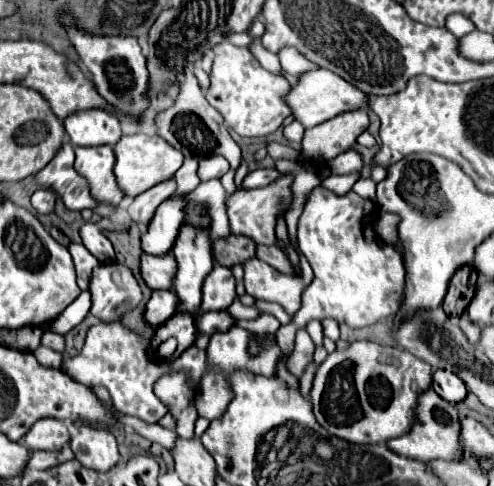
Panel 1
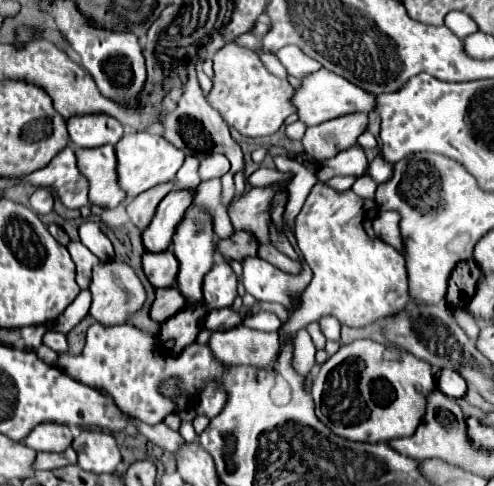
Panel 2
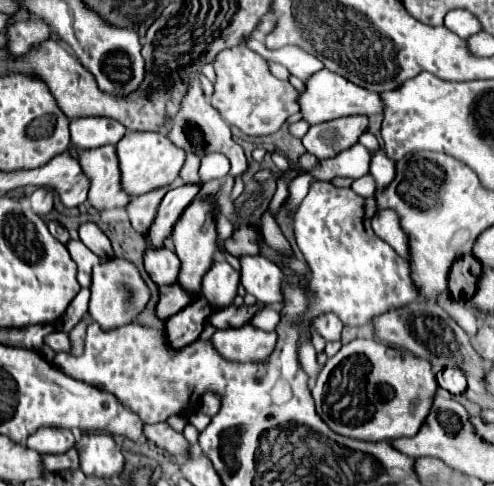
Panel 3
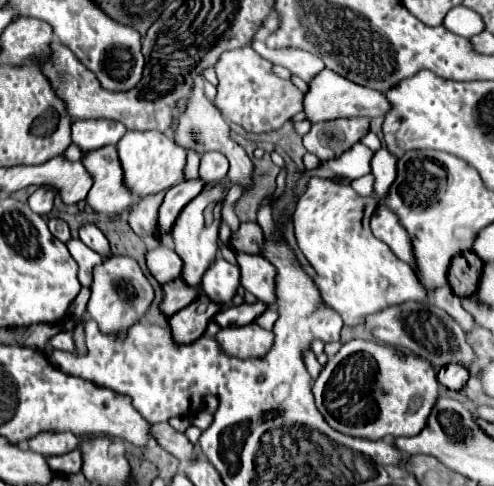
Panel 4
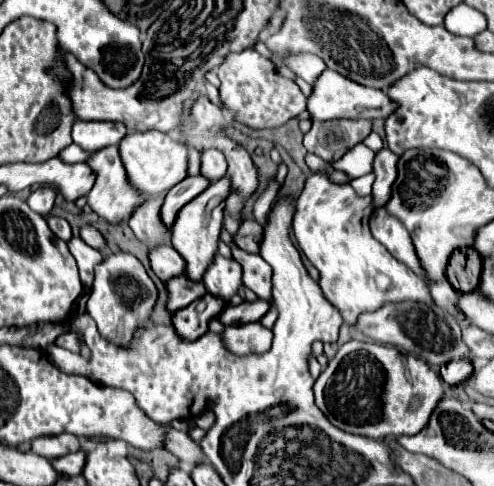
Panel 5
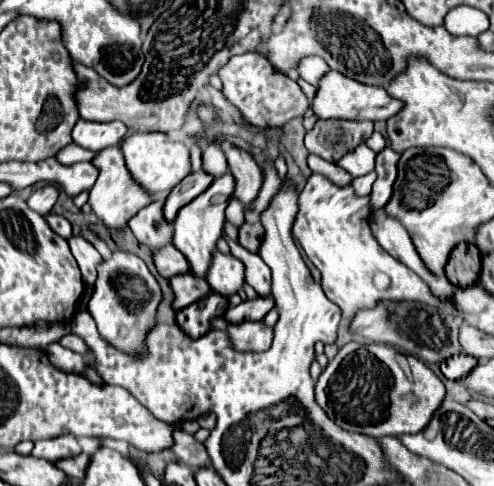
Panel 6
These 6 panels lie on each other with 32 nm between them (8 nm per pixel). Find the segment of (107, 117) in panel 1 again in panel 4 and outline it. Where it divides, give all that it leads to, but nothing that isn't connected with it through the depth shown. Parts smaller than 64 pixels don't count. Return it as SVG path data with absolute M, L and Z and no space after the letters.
M74 120L72 122L72 142L84 152L98 150L108 144L118 144L126 134L126 126L110 120Z

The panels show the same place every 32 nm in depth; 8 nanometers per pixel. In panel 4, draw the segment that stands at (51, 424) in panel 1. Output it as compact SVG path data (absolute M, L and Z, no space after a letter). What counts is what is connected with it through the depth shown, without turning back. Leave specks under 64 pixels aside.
M42 432L40 436L34 436L30 442L28 442L30 450L32 452L38 452L46 458L50 456L62 456L66 452L72 452L78 448L78 438L72 436L70 432Z

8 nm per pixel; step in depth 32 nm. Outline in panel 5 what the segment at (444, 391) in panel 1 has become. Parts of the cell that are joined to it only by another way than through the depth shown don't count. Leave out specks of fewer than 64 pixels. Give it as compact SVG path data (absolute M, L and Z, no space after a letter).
M452 360L448 364L442 366L440 370L442 380L448 384L460 384L468 378L468 374L472 374L472 360Z

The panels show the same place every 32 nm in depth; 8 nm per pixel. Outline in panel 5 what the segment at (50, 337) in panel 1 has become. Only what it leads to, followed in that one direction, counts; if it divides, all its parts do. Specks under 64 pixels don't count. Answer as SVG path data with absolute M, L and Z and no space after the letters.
M66 332L66 334L62 334L62 336L56 340L56 344L60 344L60 346L66 348L66 350L80 352L80 340L78 340L78 336L76 336L74 332Z

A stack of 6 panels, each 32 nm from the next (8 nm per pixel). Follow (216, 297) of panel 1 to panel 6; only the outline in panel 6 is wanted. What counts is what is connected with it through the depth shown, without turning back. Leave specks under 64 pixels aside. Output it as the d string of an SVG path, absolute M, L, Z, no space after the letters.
M216 250L212 254L212 266L206 276L214 292L230 296L244 284L244 264L232 254L222 254L220 250Z

